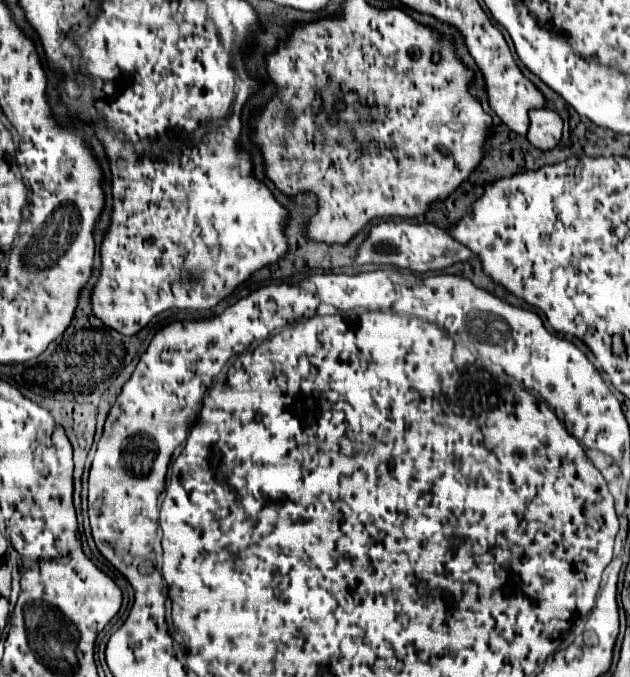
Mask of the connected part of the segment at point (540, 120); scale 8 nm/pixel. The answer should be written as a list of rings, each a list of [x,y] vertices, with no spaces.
[[[533,110],[529,112],[531,128],[527,132],[529,142],[539,150],[551,150],[561,142],[563,136],[563,120],[553,110]]]

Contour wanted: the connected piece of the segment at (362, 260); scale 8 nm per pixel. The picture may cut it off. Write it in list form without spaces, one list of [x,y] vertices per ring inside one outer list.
[[[409,220],[382,221],[371,228],[369,238],[361,244],[357,264],[381,264],[381,266],[397,266],[411,272],[429,272],[441,270],[455,262],[467,262],[475,254],[451,238],[451,234],[433,224],[411,224]]]

